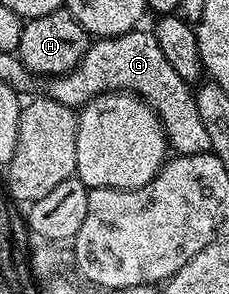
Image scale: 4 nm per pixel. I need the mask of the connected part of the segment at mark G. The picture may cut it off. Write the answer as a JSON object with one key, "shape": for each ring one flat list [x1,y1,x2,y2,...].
{"shape":[[135,28,120,36,91,41,74,70,45,79,45,97,71,108,81,108,101,94,133,92,158,115,166,131,169,149,175,155,207,153,210,150,208,128,204,128,200,120,191,83,180,80,180,75,172,69,172,64,168,64,164,52,160,52,156,36,149,29,142,29]]}

